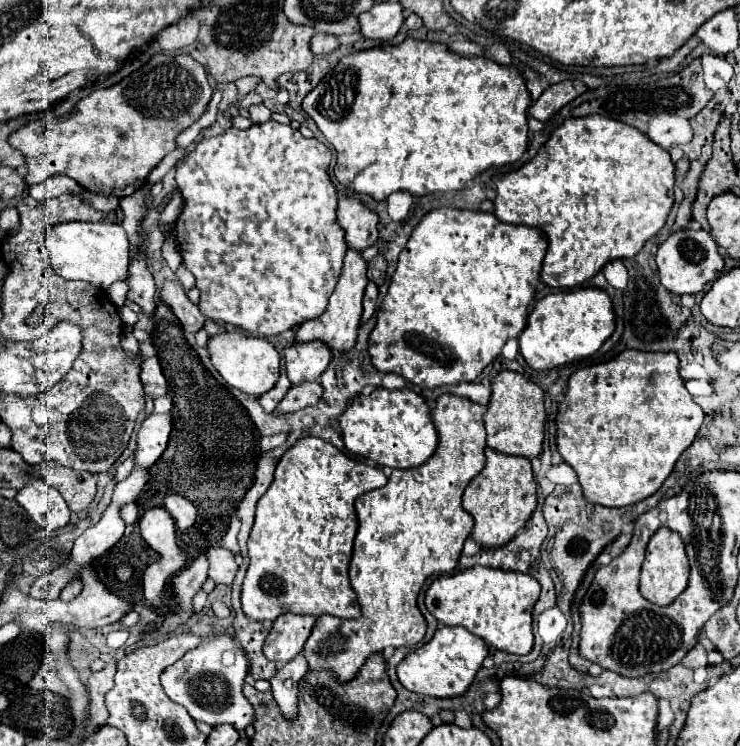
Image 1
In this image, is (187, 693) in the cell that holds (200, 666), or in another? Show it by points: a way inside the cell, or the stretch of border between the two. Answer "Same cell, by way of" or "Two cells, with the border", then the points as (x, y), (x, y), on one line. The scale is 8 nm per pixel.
Same cell, by way of (195, 679)

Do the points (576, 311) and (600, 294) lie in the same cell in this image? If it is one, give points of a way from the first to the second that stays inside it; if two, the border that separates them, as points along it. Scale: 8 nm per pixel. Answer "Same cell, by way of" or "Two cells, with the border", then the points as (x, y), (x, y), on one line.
Same cell, by way of (587, 301)

